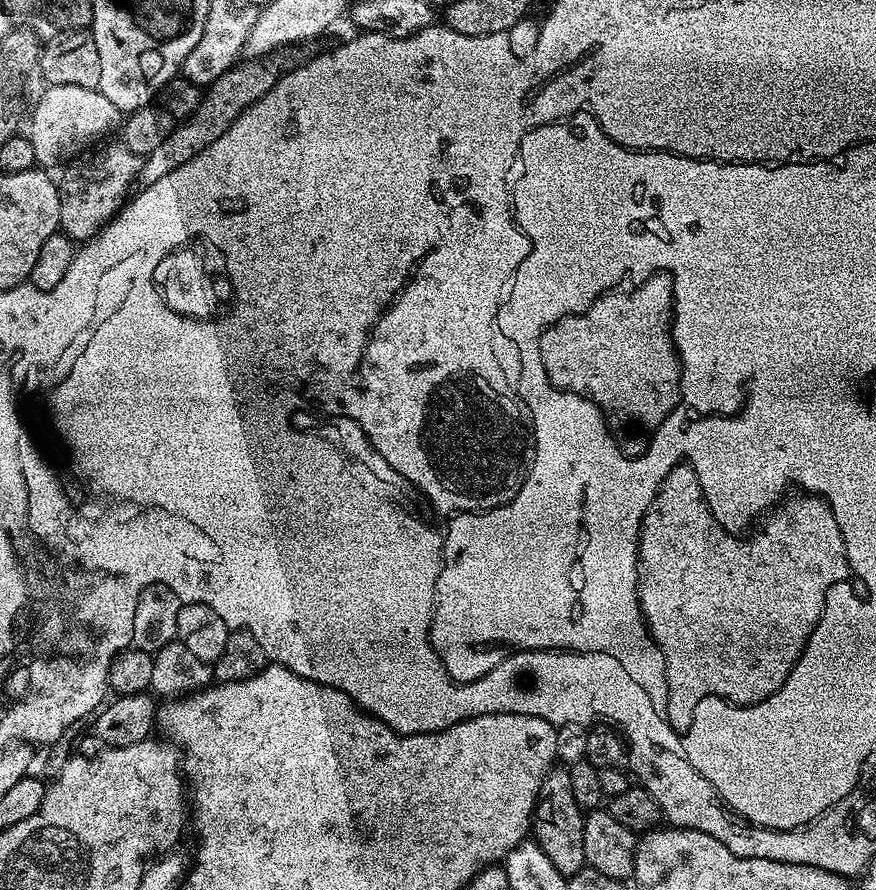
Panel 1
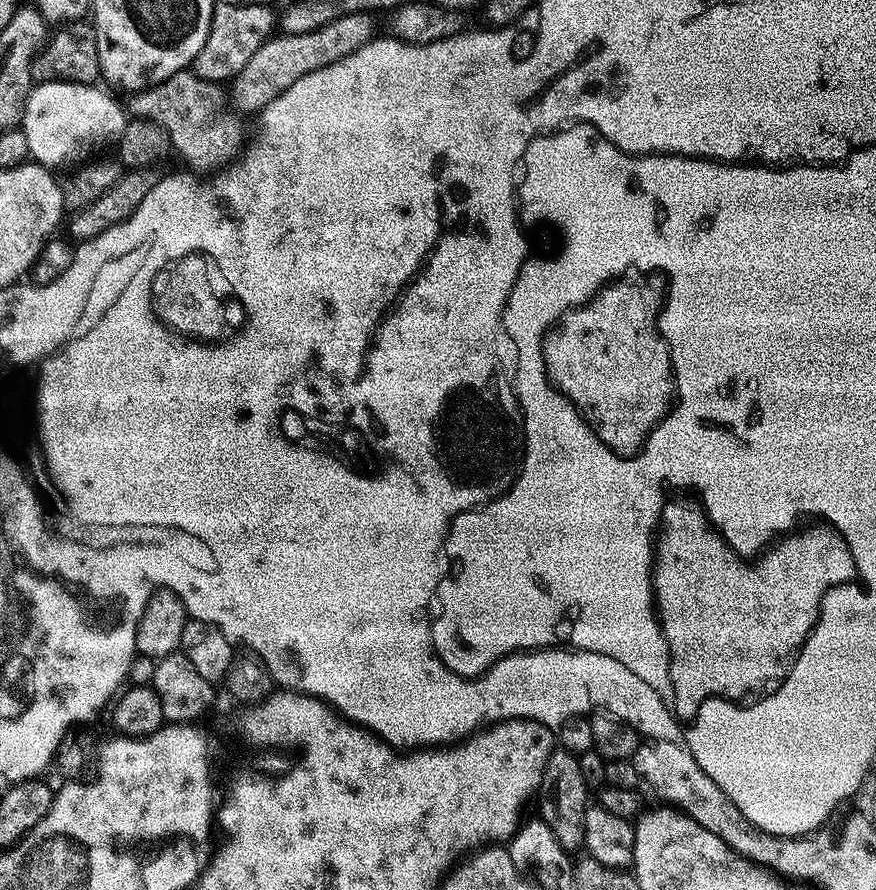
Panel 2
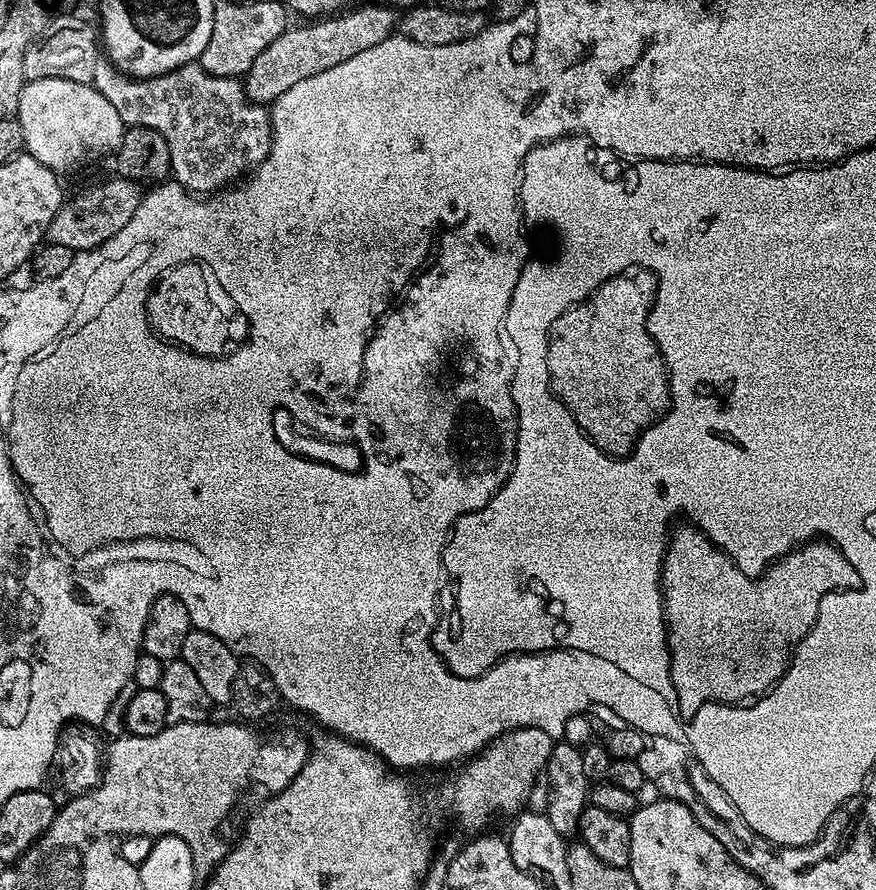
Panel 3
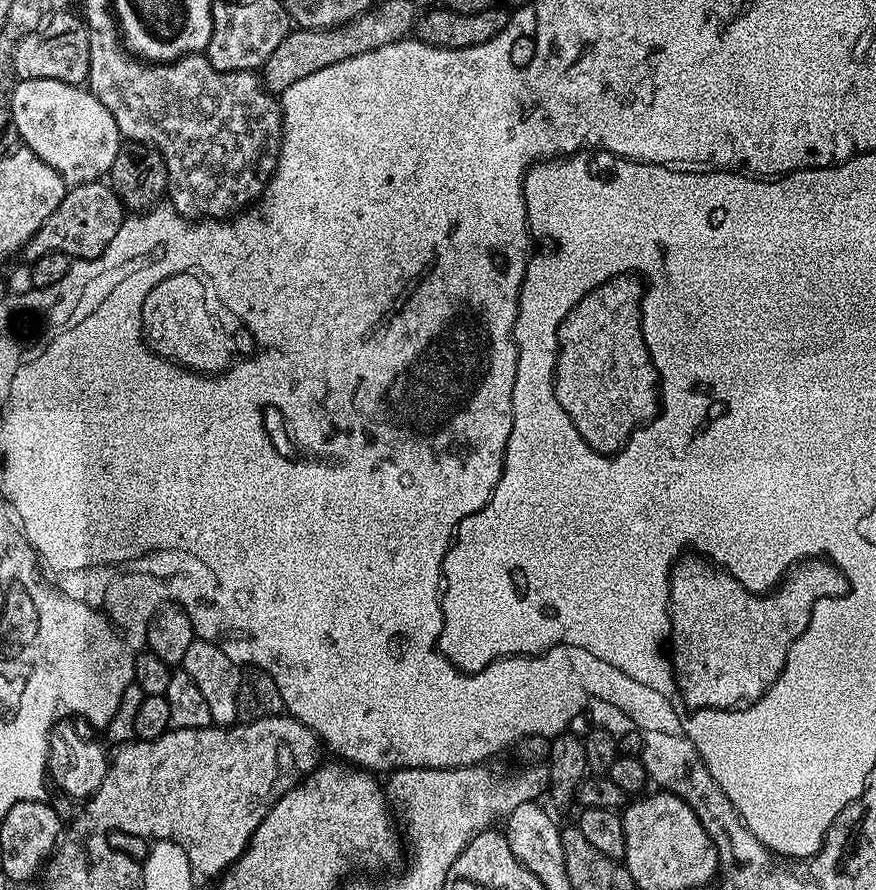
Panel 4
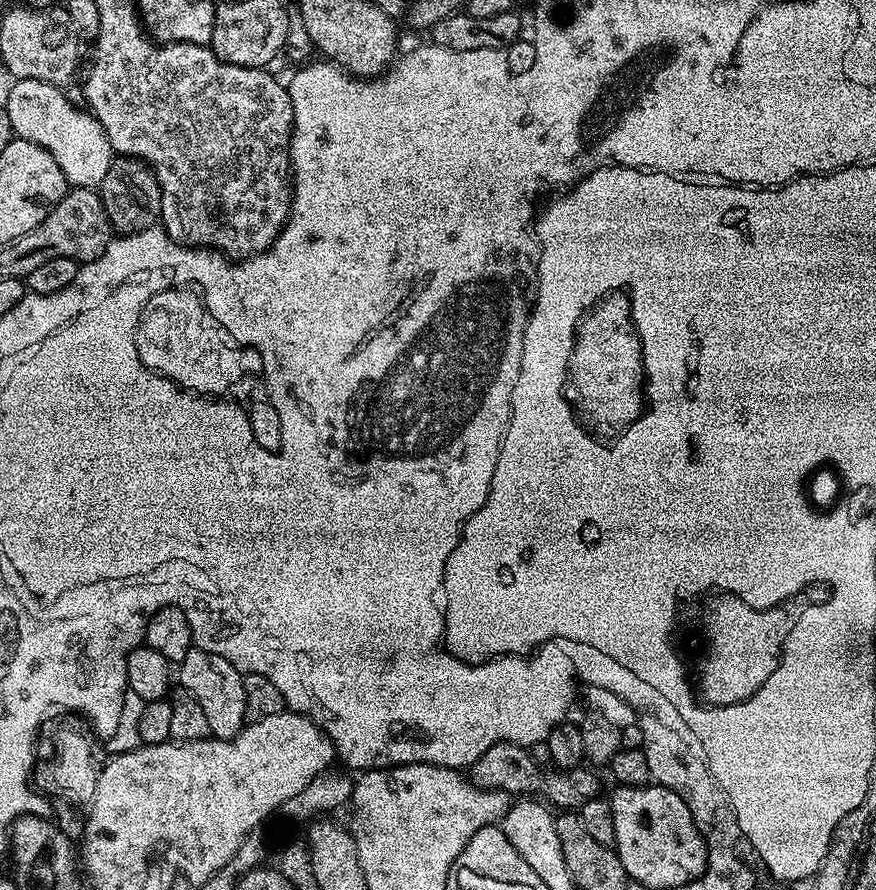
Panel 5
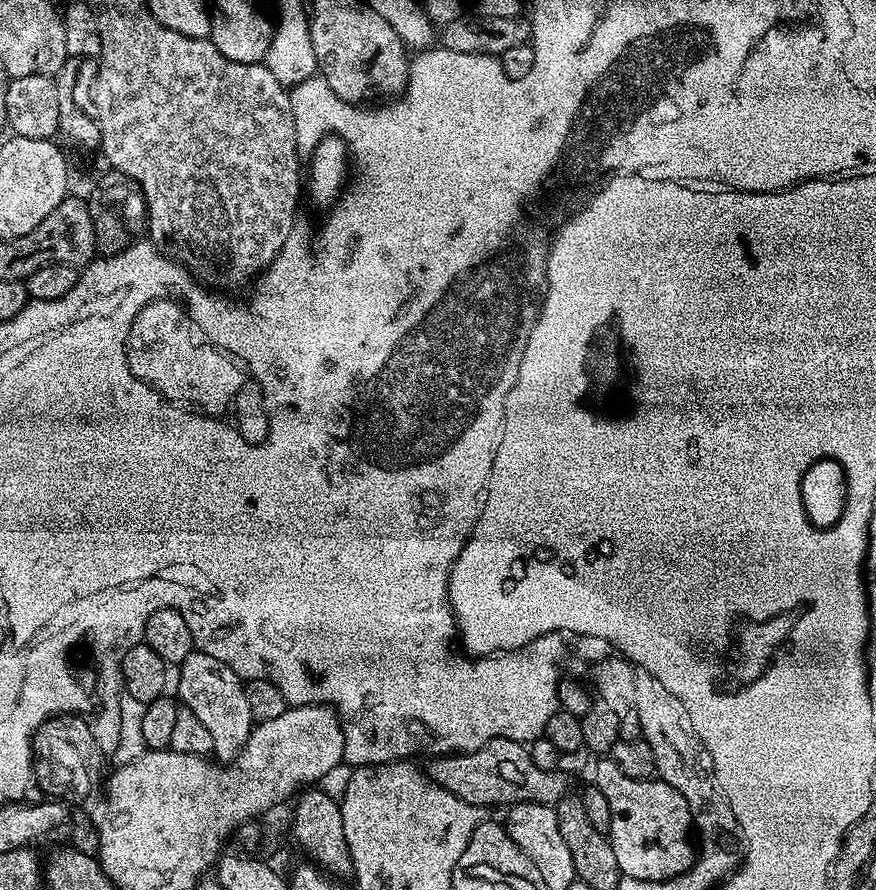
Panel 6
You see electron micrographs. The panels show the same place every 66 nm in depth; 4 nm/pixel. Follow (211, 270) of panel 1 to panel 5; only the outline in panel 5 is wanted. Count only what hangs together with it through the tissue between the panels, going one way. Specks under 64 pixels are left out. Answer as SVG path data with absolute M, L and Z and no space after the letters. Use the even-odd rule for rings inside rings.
M175 280L170 286L159 288L150 294L141 313L138 314L140 326L138 336L133 338L133 350L140 350L137 360L150 370L150 378L164 380L176 388L183 396L192 396L195 400L208 400L208 404L216 404L210 398L210 392L228 390L228 400L232 396L256 396L256 380L248 380L242 388L244 380L236 380L238 360L248 362L254 368L268 366L264 360L264 348L260 344L252 344L252 340L240 340L216 312L212 312L212 300L208 300L208 284L197 280Z

